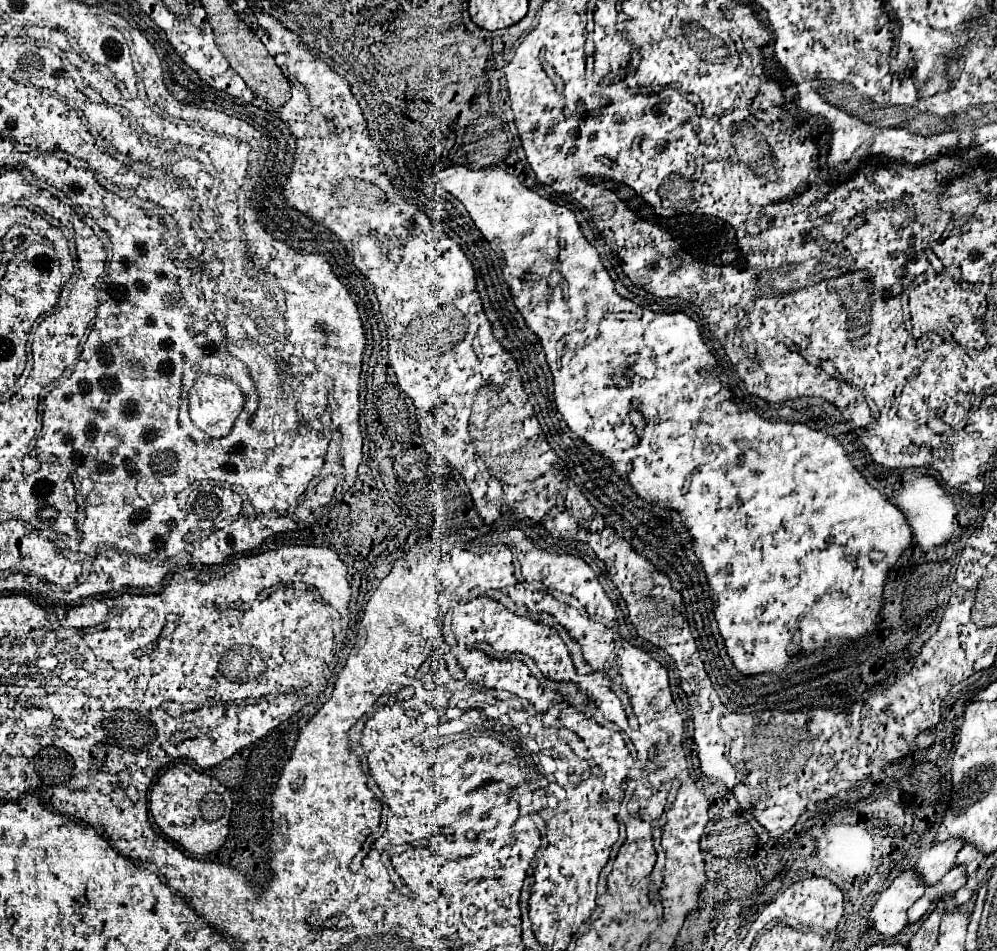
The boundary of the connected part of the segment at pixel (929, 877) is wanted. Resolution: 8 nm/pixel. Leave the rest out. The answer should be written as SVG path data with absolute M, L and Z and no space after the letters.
M950 837L948 841L924 851L914 869L924 877L926 885L934 885L956 865L956 855L964 845L966 843L958 841L956 837Z

